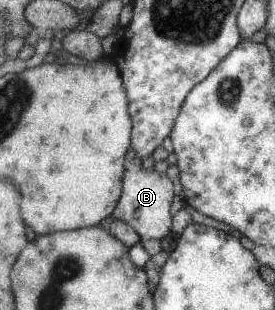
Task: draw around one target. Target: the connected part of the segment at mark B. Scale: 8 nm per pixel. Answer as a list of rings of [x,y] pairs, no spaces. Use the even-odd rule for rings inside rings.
[[[130,167],[123,176],[123,193],[110,215],[133,227],[141,240],[161,240],[170,234],[172,216],[169,209],[172,198],[173,185],[167,173],[157,173],[154,168]]]

